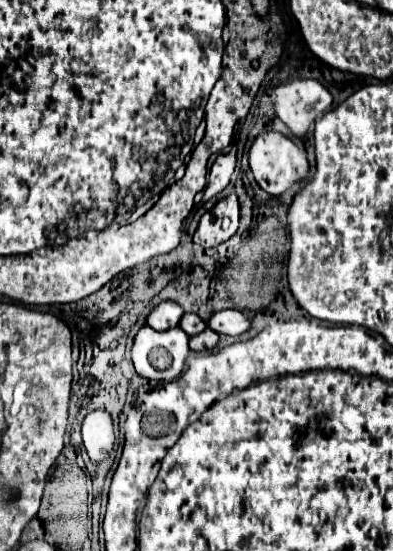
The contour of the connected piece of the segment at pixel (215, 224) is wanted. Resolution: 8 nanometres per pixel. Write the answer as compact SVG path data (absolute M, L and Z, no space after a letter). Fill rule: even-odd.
M231 193L201 217L193 241L201 247L215 247L227 241L231 235L235 235L237 227L239 227L239 199L237 193Z

